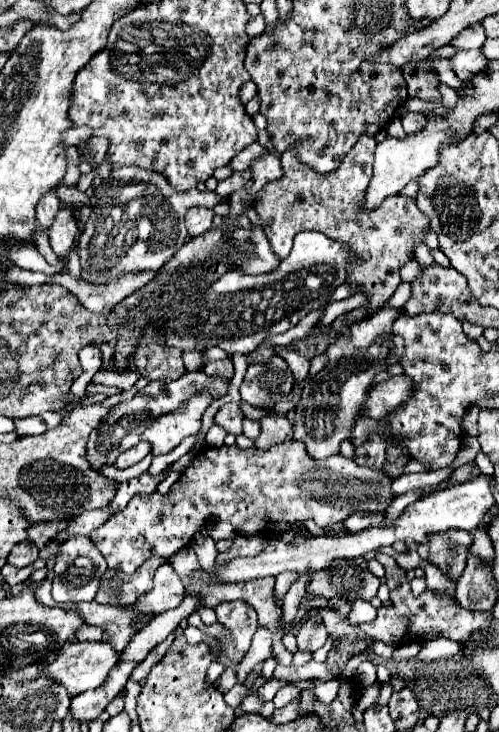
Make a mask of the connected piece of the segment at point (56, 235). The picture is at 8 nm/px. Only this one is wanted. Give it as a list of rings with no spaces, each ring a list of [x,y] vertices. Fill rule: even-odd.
[[[68,206],[60,208],[52,226],[48,228],[50,246],[52,246],[54,254],[64,258],[70,252],[70,248],[74,246],[76,234],[78,234],[78,226],[76,226],[76,220],[72,218],[72,210]]]

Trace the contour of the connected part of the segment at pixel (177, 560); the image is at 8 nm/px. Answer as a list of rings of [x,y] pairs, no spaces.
[[[186,546],[184,550],[176,552],[176,554],[170,558],[170,564],[172,564],[172,568],[176,570],[176,574],[182,578],[182,582],[188,584],[188,576],[190,576],[192,570],[196,570],[198,560],[196,560],[194,550],[192,550],[190,546]]]

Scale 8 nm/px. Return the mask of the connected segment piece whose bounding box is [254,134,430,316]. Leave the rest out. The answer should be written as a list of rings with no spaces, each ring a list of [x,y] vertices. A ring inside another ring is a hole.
[[[360,136],[356,146],[344,158],[340,170],[332,174],[318,174],[312,168],[304,166],[296,158],[296,148],[290,146],[282,154],[284,176],[276,182],[270,182],[256,194],[254,210],[260,218],[260,226],[266,232],[266,238],[272,244],[274,254],[284,260],[290,254],[292,240],[302,230],[316,230],[326,234],[332,240],[344,242],[352,254],[360,254],[360,266],[352,268],[346,284],[352,288],[352,294],[368,296],[368,312],[370,316],[384,306],[386,300],[392,298],[396,288],[400,286],[400,268],[412,260],[416,244],[424,242],[424,236],[430,230],[428,216],[422,214],[416,206],[414,198],[408,196],[392,196],[384,200],[376,210],[360,210],[364,200],[364,190],[372,178],[374,164],[374,136]]]

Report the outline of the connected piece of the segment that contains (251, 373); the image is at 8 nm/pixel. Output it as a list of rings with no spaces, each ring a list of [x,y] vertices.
[[[274,356],[266,364],[250,364],[244,376],[244,384],[240,386],[242,400],[252,406],[262,406],[266,400],[278,400],[288,394],[294,386],[294,376],[288,364]]]

